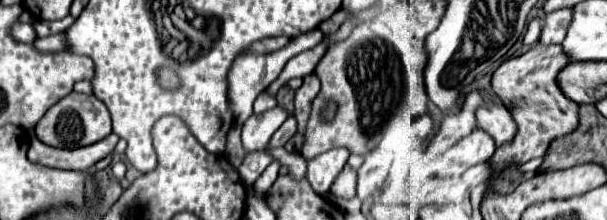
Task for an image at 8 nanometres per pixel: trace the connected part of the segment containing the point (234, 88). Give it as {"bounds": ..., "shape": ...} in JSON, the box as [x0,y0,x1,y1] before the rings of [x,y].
{"bounds":[226,29,322,125],"shape":[[[314,29],[314,31],[308,31],[308,33],[300,35],[300,37],[290,39],[290,43],[288,43],[286,47],[282,47],[282,49],[278,49],[278,51],[274,51],[274,53],[268,53],[268,55],[238,55],[238,57],[234,59],[230,71],[228,71],[228,77],[226,77],[226,79],[228,79],[228,103],[232,105],[230,111],[232,111],[232,115],[234,115],[234,121],[236,121],[238,125],[242,125],[244,119],[248,119],[248,117],[252,115],[252,103],[254,103],[254,99],[256,99],[264,89],[268,89],[270,83],[274,83],[274,81],[278,79],[278,75],[282,73],[284,65],[286,65],[294,55],[316,47],[320,41],[322,41],[322,33],[320,33],[318,29]]]}

